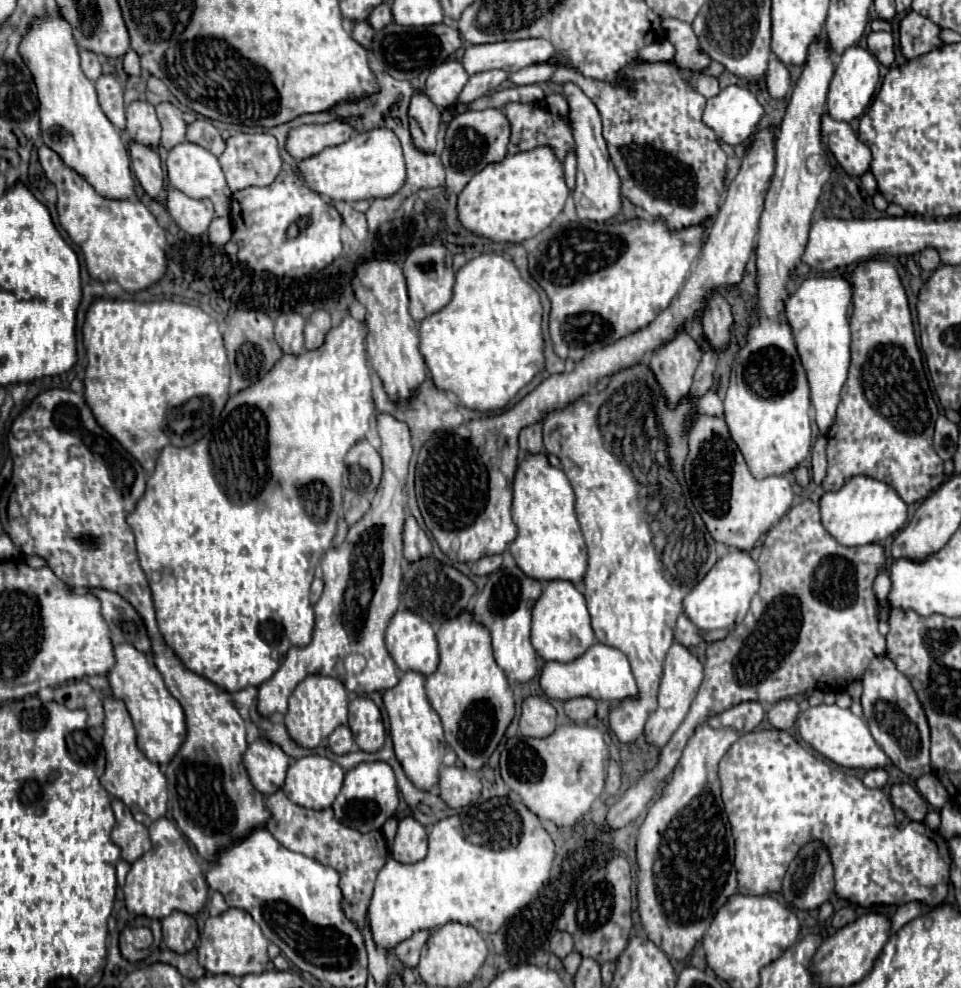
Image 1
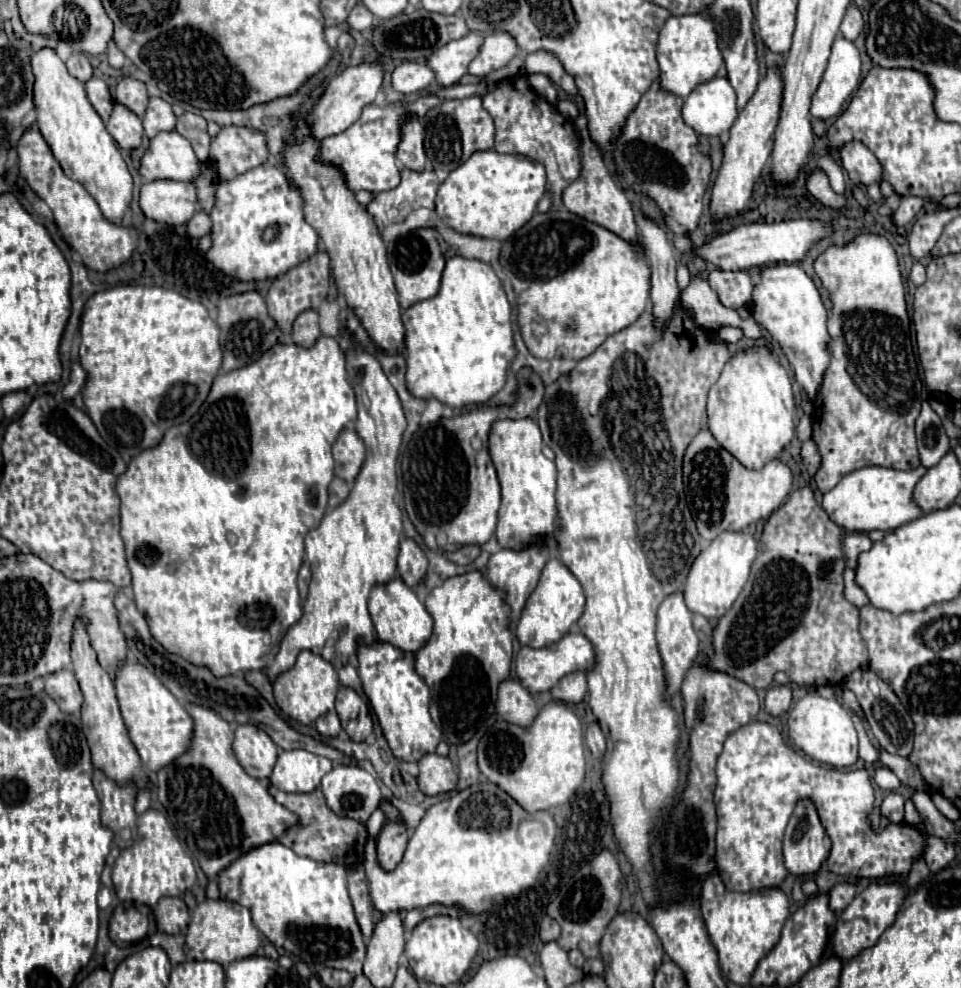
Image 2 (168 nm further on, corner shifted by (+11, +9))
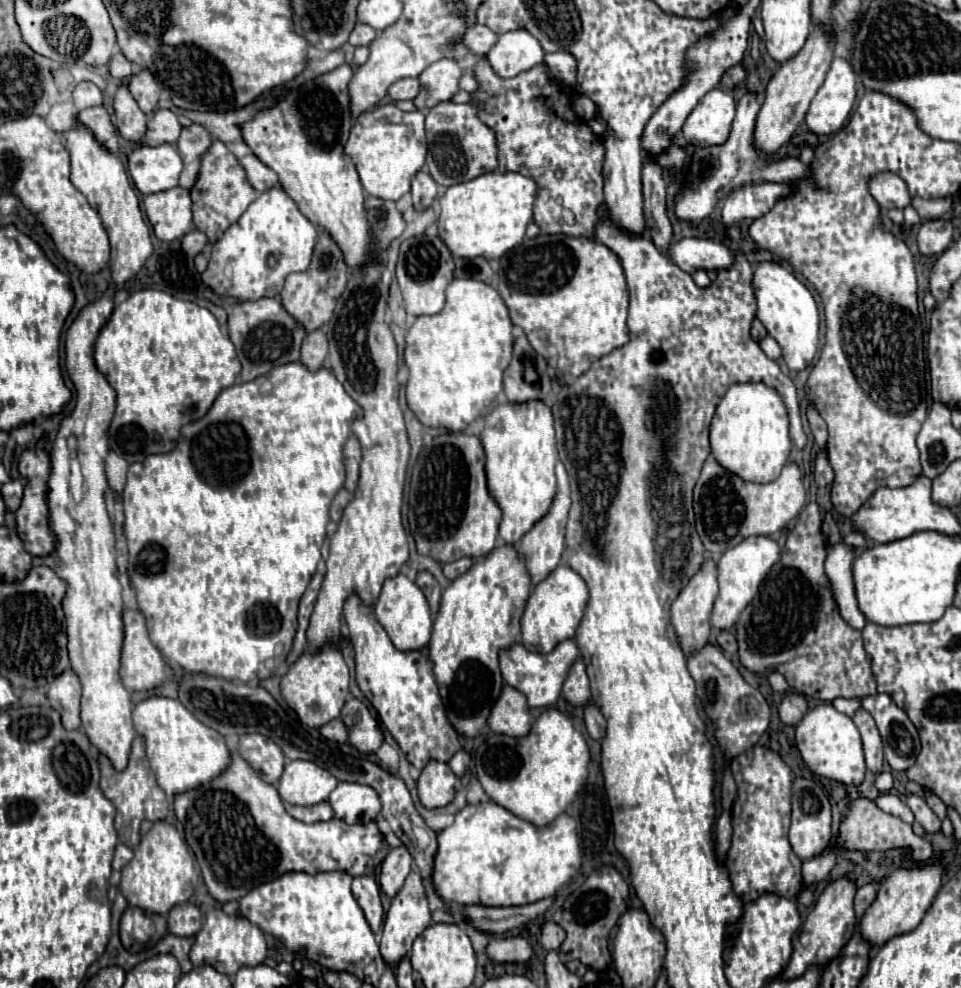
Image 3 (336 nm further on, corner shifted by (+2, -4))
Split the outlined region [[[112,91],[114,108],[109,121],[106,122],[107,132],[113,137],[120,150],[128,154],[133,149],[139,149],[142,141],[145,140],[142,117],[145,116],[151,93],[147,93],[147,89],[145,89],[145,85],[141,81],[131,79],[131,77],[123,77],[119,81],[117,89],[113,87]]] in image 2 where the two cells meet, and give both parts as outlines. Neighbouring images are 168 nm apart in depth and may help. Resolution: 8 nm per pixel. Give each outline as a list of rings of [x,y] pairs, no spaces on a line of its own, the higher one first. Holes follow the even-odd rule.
[[[123,77],[117,85],[117,89],[113,87],[112,91],[114,102],[124,105],[130,113],[135,113],[139,118],[145,116],[151,93],[147,93],[147,89],[141,81],[131,79],[131,77]]]
[[[114,102],[113,113],[106,122],[106,128],[120,150],[127,154],[133,149],[139,149],[145,140],[142,118],[117,102]]]

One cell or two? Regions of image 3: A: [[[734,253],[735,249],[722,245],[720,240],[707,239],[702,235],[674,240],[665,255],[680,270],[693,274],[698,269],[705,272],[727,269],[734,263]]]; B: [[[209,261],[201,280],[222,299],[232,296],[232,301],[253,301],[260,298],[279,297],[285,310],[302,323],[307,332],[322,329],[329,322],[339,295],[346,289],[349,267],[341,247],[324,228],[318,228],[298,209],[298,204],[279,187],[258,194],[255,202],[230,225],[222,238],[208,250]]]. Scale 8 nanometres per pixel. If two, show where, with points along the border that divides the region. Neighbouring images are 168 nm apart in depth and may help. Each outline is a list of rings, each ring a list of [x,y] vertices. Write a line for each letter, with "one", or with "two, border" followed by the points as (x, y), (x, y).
A: one
B: two, border (319, 228), (309, 263), (305, 269), (299, 272), (292, 272), (284, 280), (279, 296)

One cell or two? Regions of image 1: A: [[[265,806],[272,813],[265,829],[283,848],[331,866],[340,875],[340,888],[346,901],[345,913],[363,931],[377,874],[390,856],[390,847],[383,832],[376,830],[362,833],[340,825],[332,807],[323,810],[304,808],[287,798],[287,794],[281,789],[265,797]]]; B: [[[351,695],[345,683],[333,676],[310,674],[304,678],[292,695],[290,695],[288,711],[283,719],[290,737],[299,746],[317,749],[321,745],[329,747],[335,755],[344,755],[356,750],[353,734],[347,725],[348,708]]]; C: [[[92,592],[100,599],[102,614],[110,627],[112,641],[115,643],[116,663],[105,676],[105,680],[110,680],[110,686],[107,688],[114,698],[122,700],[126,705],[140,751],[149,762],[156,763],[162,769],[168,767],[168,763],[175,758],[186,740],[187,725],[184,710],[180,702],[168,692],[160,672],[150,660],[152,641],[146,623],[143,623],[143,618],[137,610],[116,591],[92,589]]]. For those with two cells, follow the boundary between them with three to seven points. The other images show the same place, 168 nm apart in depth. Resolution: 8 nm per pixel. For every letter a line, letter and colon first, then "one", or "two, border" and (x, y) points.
A: one
B: two, border (346, 725), (339, 725), (326, 738), (325, 744)
C: two, border (115, 645), (123, 642), (131, 644), (149, 658)

